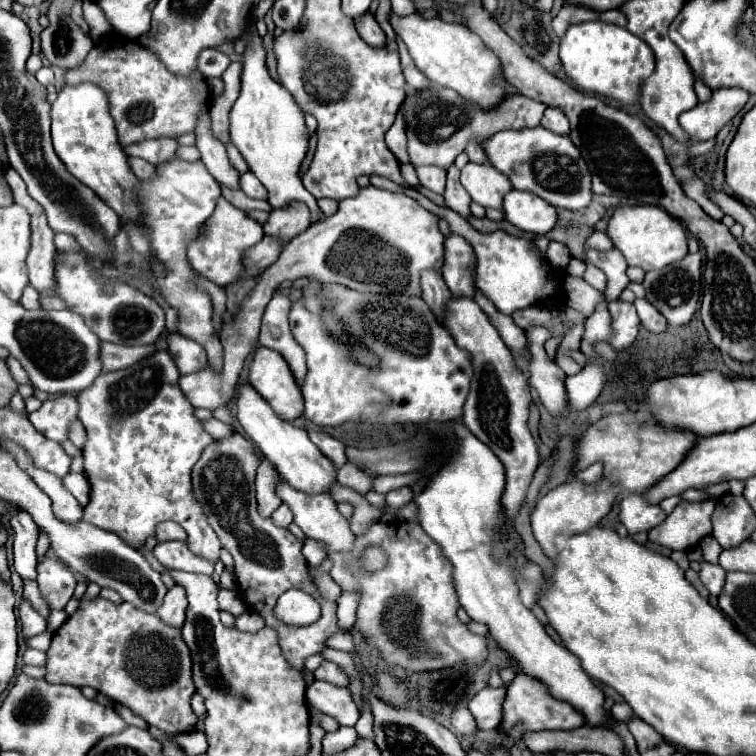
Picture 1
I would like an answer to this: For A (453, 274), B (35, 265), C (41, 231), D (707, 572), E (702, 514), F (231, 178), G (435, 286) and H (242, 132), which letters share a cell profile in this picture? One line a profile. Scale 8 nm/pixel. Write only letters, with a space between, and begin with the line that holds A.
A
B C
D
E
F
G
H

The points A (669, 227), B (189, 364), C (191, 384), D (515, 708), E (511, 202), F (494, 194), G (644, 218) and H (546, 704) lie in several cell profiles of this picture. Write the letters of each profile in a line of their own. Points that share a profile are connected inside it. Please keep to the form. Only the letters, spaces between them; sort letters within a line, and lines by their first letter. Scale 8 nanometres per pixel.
A G
B
C
D H
E
F

